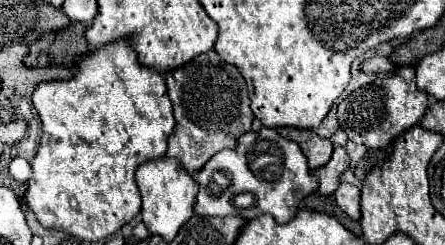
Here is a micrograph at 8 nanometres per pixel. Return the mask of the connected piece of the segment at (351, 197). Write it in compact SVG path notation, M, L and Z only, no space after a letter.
M341 183L337 193L335 193L335 201L337 205L355 221L361 219L361 209L359 209L359 197L361 197L361 191L359 187L355 185L349 185L349 183Z

